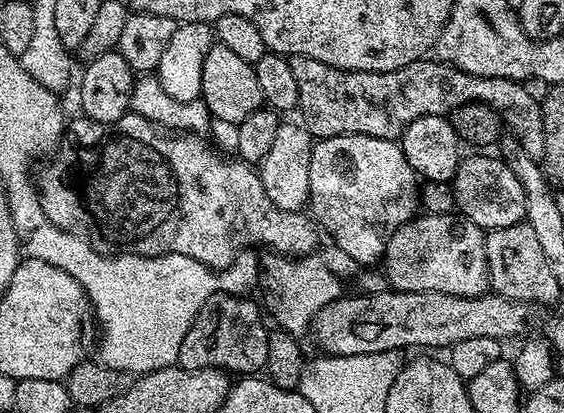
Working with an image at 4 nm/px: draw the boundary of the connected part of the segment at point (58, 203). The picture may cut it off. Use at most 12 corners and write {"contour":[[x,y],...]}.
{"contour":[[127,111],[67,124],[44,215],[98,252],[298,258],[257,172]]}

